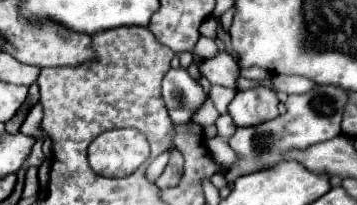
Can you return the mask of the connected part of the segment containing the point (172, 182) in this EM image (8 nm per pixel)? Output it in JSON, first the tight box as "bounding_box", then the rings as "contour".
{"bounding_box":[157,148,181,188],"contour":[[[173,148],[171,150],[171,158],[169,158],[169,164],[165,166],[163,174],[157,178],[157,186],[159,188],[171,188],[171,186],[177,186],[179,184],[179,178],[181,178],[181,170],[179,170],[179,176],[177,176],[177,150]]]}

